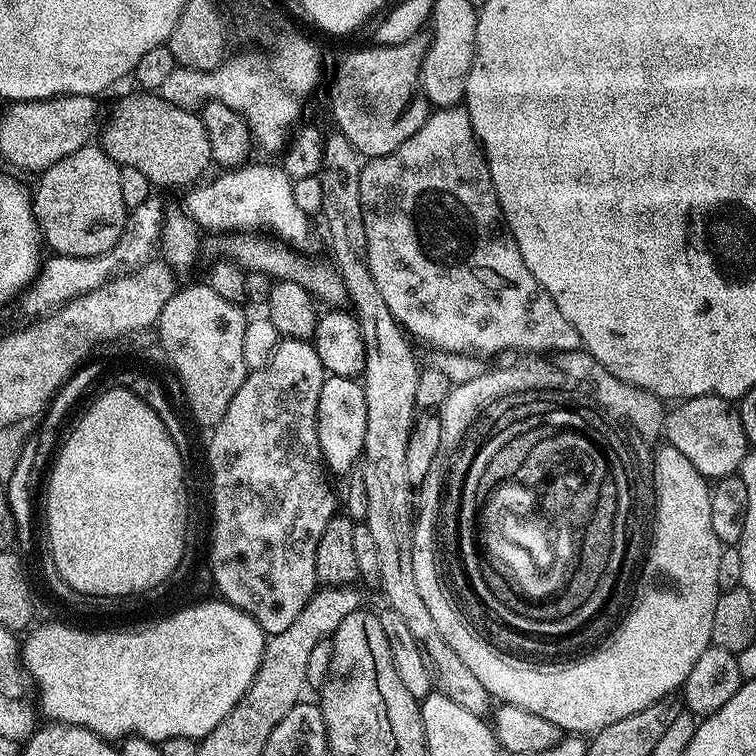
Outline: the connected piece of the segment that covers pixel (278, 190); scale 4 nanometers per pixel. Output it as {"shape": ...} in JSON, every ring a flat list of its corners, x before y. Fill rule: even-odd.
{"shape":[[249,162,219,174,221,176,217,180,196,186,201,188,193,187,193,192,188,196,186,211,201,229,214,228,224,232,223,234,230,234,270,228,286,242,302,240,307,236,309,213,298,210,298,202,294,202,293,181,284,173,283,167]]}

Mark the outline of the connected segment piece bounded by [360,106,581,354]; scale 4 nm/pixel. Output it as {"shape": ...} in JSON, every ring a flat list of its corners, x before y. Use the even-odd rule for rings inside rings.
{"shape":[[463,106,450,108,436,108,429,111,426,122,398,146,385,156,371,157,365,163,360,179,362,190,362,218,366,222,366,246,368,247,368,265,370,274,374,274,374,283,378,285,386,306,390,306,390,314,401,327,409,334,418,336,434,344,438,348,448,348,449,353,461,350,469,350,476,354,484,352,502,352,506,348,518,348,532,354,554,354,565,352,569,348,581,347,580,335,570,322,562,315,562,310,554,306,554,298,540,289,540,283,530,274,526,262,522,259,522,250,518,250,518,242,514,234,509,230,508,224,504,221,502,206,498,194,494,190,492,175,488,169,488,160,484,156,484,150,480,147,480,141,476,139,476,131,470,122,470,114]]}

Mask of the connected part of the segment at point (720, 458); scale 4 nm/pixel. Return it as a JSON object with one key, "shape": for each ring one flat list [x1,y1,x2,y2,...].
{"shape":[[695,396,679,401,673,408,676,409,665,415,663,435,667,443,673,444,681,454,690,458,694,470,712,482,721,476,739,473,740,463,748,456,750,445,733,401,720,396]]}

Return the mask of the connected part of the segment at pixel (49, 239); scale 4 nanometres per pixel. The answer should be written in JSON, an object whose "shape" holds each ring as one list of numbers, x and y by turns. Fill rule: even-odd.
{"shape":[[89,142,83,148,74,150,74,154,62,158,62,162,54,162,54,166,39,173,37,180,40,181,32,192,32,209,43,243,47,247,49,244,55,255,90,258,112,251,130,220,130,209,126,206,126,202,122,202,120,169,120,165,112,161,104,153,103,148]]}

